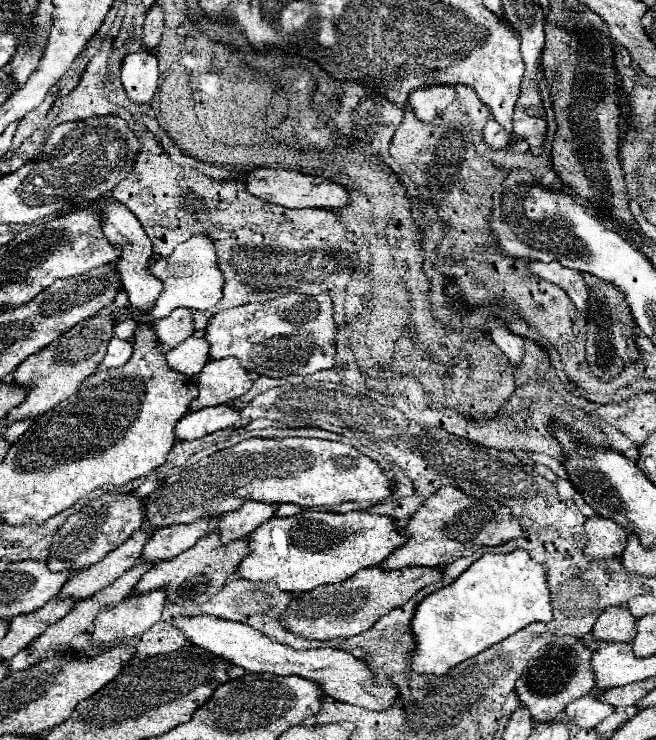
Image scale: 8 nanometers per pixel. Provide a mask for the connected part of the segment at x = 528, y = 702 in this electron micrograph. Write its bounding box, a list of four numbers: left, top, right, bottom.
[514,635,594,723]

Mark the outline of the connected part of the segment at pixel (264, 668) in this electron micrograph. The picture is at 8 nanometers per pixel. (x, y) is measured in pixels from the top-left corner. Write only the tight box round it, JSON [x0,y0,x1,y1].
[176,615,396,711]

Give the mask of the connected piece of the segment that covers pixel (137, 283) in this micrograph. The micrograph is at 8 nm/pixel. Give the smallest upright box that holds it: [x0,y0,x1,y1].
[94,197,162,309]

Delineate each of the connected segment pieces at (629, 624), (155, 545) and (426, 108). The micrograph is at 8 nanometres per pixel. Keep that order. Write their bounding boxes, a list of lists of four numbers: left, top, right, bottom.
[[592,607,636,643],[140,519,208,563],[408,87,456,123]]

